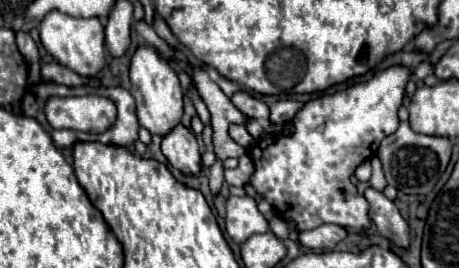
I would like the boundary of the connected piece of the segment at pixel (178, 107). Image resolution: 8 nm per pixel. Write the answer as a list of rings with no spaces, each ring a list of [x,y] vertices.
[[[137,46],[131,58],[131,94],[137,102],[137,118],[139,124],[145,126],[151,134],[167,134],[175,124],[179,124],[183,116],[183,88],[179,84],[177,72],[173,66],[159,56],[153,46]]]

